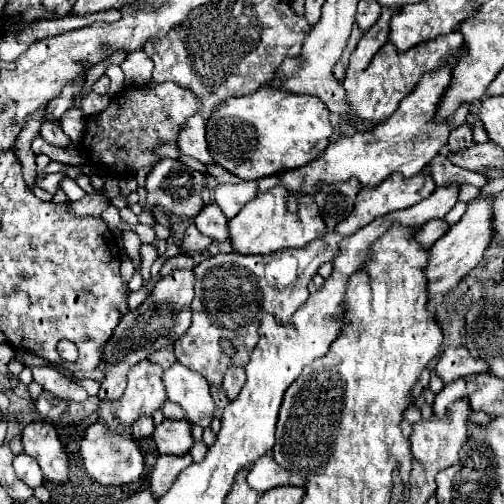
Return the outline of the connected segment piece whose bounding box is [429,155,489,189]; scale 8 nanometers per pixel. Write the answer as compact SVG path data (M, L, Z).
M439 155L435 157L431 163L431 177L435 181L437 187L445 187L445 185L463 185L463 183L471 183L475 187L485 187L489 183L489 177L485 177L483 173L475 173L475 171L467 171L461 169L457 165L453 165L447 157Z

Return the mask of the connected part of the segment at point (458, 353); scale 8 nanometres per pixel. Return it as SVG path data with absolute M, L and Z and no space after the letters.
M445 347L443 355L435 365L435 373L439 379L443 379L443 383L451 383L459 377L485 371L487 363L481 359L473 359L465 347Z

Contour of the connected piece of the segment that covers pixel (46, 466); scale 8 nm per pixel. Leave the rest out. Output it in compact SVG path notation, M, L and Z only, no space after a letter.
M31 421L21 433L23 451L37 459L43 477L51 483L69 481L69 457L49 421Z

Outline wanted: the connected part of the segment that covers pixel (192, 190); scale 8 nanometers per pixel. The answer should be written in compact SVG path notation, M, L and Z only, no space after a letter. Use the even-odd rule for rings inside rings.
M161 159L151 173L147 175L147 203L151 207L161 207L165 213L169 215L177 215L183 219L195 217L201 209L203 209L203 199L201 199L201 191L205 187L205 175L187 167L181 161L175 159Z

